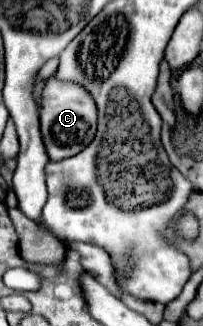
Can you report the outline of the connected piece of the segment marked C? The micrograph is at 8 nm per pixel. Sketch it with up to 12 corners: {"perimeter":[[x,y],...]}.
{"perimeter":[[50,77],[40,127],[48,157],[78,155],[96,135],[96,101]]}

